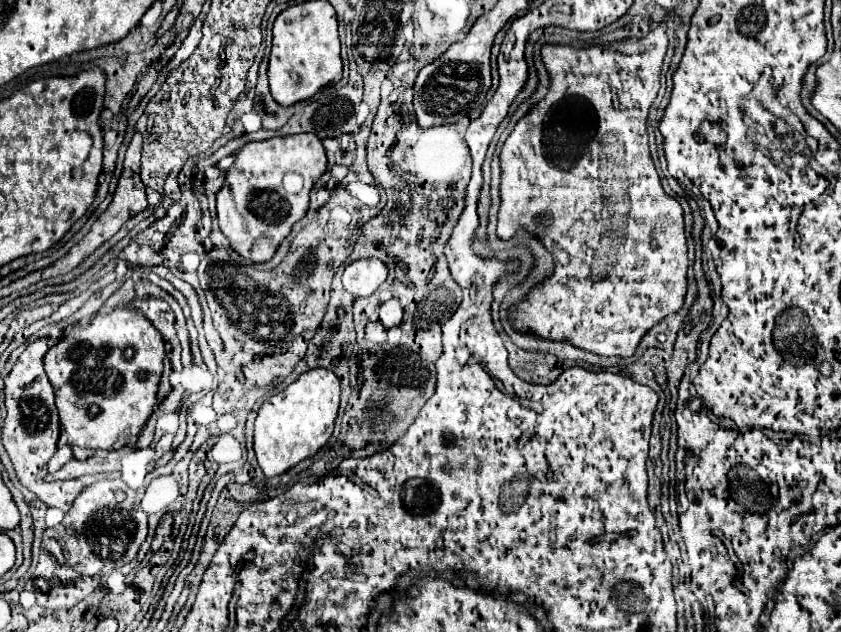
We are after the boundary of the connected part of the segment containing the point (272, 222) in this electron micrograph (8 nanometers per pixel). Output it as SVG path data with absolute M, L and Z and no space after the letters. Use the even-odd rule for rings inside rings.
M303 132L249 142L233 158L235 162L225 170L225 182L215 194L219 228L239 256L251 262L267 262L293 224L305 216L309 192L327 170L325 148L315 134Z

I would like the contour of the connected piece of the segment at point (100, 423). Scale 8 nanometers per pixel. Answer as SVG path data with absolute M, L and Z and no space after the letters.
M115 308L105 316L95 316L89 326L75 328L63 336L45 354L45 372L55 388L55 406L69 444L87 450L113 450L117 440L139 434L157 404L155 394L163 372L163 358L165 346L159 330L141 312L131 312L129 308Z

